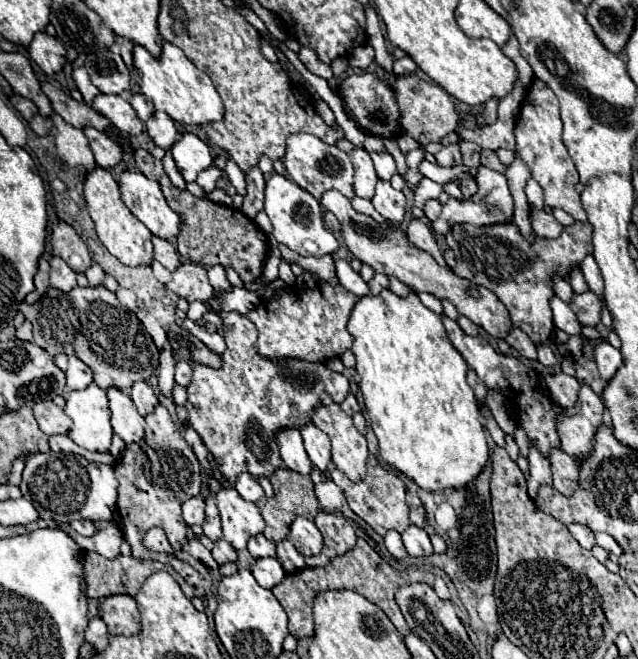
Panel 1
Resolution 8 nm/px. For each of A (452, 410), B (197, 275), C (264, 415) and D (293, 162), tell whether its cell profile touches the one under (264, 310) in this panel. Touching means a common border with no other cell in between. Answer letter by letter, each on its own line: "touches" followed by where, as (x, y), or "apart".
A: touches (347, 323)
B: apart
C: touches (280, 358)
D: apart

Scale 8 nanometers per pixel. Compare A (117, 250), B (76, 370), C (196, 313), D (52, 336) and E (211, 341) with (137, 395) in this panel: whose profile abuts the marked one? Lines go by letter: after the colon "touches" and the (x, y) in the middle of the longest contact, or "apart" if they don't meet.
A: apart
B: apart
C: apart
D: touches (135, 382)
E: apart

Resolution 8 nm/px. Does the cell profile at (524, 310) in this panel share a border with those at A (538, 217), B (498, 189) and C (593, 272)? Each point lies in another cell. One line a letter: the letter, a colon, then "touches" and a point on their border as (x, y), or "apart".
A: touches (548, 238)
B: touches (477, 224)
C: touches (584, 258)

